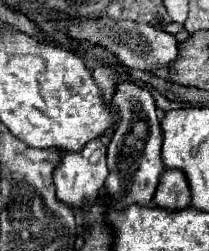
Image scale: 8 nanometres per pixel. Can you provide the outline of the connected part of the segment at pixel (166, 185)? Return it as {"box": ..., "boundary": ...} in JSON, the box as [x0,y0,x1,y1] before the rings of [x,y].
{"box":[154,168,190,210],"boundary":[[[166,168],[164,174],[160,176],[154,202],[160,208],[168,208],[168,210],[190,206],[190,186],[188,186],[186,174],[176,168]]]}

